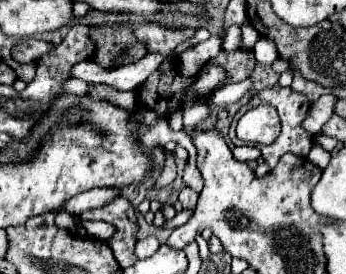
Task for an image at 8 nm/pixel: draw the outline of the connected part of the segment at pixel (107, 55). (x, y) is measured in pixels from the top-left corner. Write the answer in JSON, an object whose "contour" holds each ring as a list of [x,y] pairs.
{"contour":[[[96,25],[90,27],[90,37],[96,41],[94,61],[104,69],[116,69],[126,63],[134,63],[148,53],[146,45],[132,35],[132,29],[128,25]]]}

